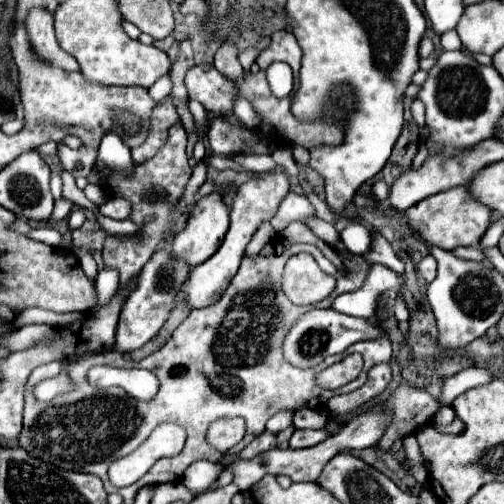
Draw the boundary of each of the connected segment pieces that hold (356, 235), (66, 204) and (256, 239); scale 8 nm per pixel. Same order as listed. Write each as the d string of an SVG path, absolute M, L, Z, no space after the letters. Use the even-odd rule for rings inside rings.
M352 221L342 233L340 233L340 239L342 243L346 245L346 249L350 253L356 253L356 255L364 255L368 249L370 249L370 231L358 223L358 221Z
M64 197L56 199L56 207L54 207L54 213L52 213L52 221L66 219L72 209L74 209L74 203L70 199L64 199Z
M266 221L266 223L262 223L258 229L256 229L256 233L252 235L252 241L248 243L248 247L246 247L246 255L256 255L268 241L272 241L276 237L276 231L272 229L272 225Z

